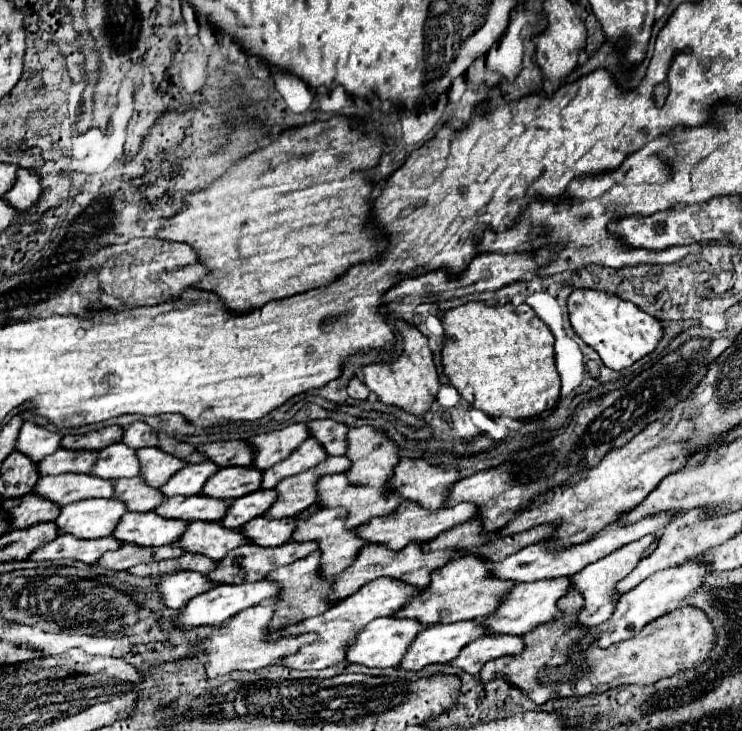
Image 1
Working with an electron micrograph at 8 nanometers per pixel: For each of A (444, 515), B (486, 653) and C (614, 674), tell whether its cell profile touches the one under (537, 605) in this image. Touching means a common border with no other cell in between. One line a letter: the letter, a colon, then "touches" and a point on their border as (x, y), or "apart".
A: apart
B: touches (506, 633)
C: touches (553, 619)

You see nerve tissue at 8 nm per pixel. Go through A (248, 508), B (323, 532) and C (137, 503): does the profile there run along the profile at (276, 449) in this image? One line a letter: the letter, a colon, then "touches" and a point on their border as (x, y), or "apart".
A: apart
B: apart
C: apart

